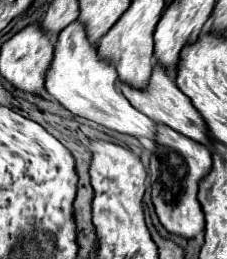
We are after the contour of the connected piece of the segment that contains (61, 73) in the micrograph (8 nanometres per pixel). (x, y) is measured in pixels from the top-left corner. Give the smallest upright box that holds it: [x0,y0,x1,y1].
[45,21,155,139]

